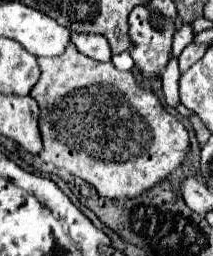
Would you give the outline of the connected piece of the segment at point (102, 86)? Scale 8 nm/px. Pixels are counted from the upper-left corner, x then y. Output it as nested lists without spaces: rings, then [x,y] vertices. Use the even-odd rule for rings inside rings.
[[[73,44],[61,56],[39,58],[41,78],[33,86],[31,96],[41,106],[39,130],[43,136],[41,160],[65,168],[69,174],[89,182],[105,198],[135,198],[145,190],[157,186],[179,170],[189,154],[191,142],[185,126],[167,112],[151,86],[145,86],[135,74],[119,72],[113,62],[97,62],[85,58]]]

